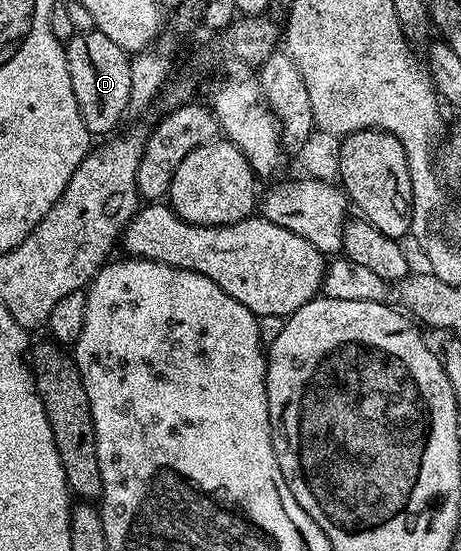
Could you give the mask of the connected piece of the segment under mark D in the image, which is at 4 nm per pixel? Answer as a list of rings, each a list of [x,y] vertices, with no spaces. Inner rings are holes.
[[[99,31],[79,32],[65,44],[67,66],[71,70],[71,90],[79,102],[79,114],[94,137],[105,138],[129,112],[131,98],[130,53],[124,52],[107,34]]]

